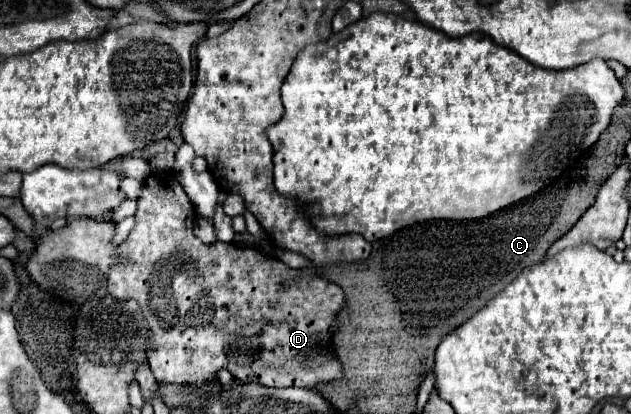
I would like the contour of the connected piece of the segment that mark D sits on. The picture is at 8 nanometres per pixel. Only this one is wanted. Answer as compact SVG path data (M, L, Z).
M156 172L152 174L142 190L142 196L138 198L138 210L136 210L136 226L130 232L128 240L122 244L122 258L128 258L126 264L118 264L110 270L108 274L108 292L116 298L132 298L138 300L138 304L142 306L144 314L146 314L146 322L148 328L152 332L152 342L156 350L148 352L148 364L152 368L152 374L158 382L164 384L190 384L194 388L198 386L208 386L208 382L212 378L216 378L216 372L226 368L238 382L258 382L262 386L274 386L274 388L290 388L290 386L300 386L300 388L316 388L318 384L326 384L332 380L342 378L342 364L336 358L334 352L334 342L332 342L332 328L338 324L338 314L340 308L344 306L344 292L338 284L316 276L310 268L300 268L300 270L292 270L288 268L284 262L276 260L276 258L268 258L258 250L252 248L242 248L242 246L234 246L234 244L204 244L200 238L194 236L192 228L194 228L194 206L190 202L190 198L186 196L186 192L182 190L182 186L178 184L176 176L172 172Z

